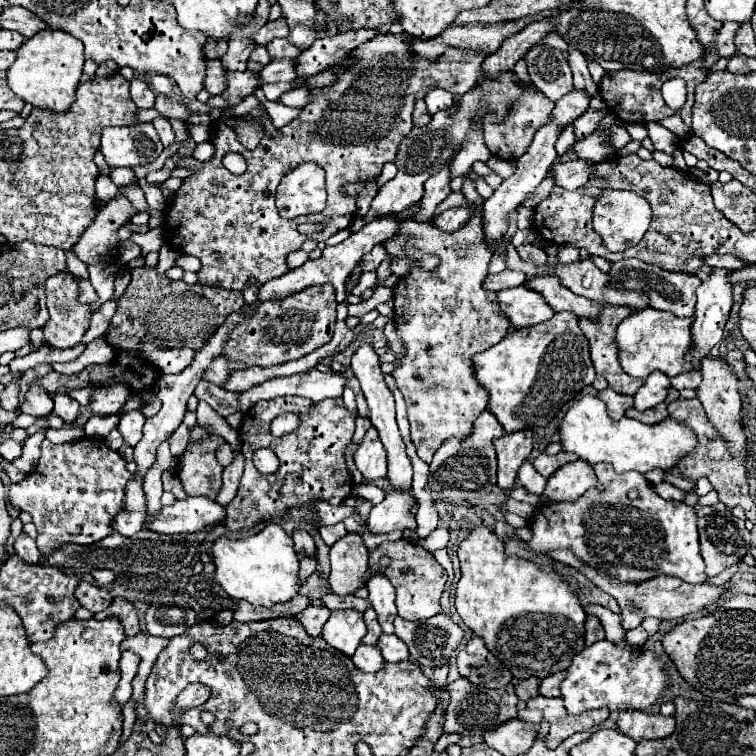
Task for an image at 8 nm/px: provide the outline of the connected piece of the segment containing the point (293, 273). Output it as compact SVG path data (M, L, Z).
M413 204L411 208L403 210L403 212L397 212L397 214L389 214L389 216L383 216L383 218L377 218L373 222L367 222L359 232L351 234L347 240L343 240L341 244L337 246L327 246L323 250L323 256L317 258L317 260L307 260L303 266L295 268L295 270L289 270L287 274L283 274L281 278L273 278L269 282L265 282L261 288L259 288L259 298L283 298L283 296L289 296L289 294L295 294L295 292L301 292L303 288L309 288L309 286L317 286L317 284L331 284L335 290L337 290L337 302L345 302L345 280L353 274L357 262L361 260L363 254L371 252L371 248L375 244L381 244L385 240L389 240L391 236L395 236L399 232L399 226L401 222L405 220L413 220L419 212L419 204Z

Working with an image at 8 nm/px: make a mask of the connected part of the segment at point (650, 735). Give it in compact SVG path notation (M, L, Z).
M623 710L617 720L619 732L635 740L661 740L675 730L675 718L663 714L641 714L641 710Z

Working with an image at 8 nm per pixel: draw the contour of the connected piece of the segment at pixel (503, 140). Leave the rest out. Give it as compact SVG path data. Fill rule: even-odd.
M517 82L523 88L523 96L511 104L507 116L503 120L499 120L495 114L487 114L483 120L483 130L485 130L485 144L489 148L489 152L497 158L505 158L505 160L517 160L521 158L521 154L525 154L525 150L529 148L535 132L549 122L549 114L553 110L553 102L549 102L549 98L545 98L541 92L537 92L535 88L529 88L525 82Z

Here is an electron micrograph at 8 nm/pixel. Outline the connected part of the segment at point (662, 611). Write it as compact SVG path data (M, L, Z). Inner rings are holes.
M555 550L555 552L547 552L551 558L555 558L557 562L575 568L577 572L581 572L583 576L587 576L597 588L601 588L603 592L607 592L609 596L613 596L621 608L621 624L625 630L637 628L647 616L653 618L661 618L661 620L677 620L695 612L701 612L703 608L707 608L709 604L713 604L715 600L719 600L729 588L731 584L721 584L721 586L711 586L711 584L687 584L679 578L673 576L655 576L651 580L645 582L619 582L617 578L609 578L607 574L601 574L597 568L587 566L581 558L577 558L571 550Z

